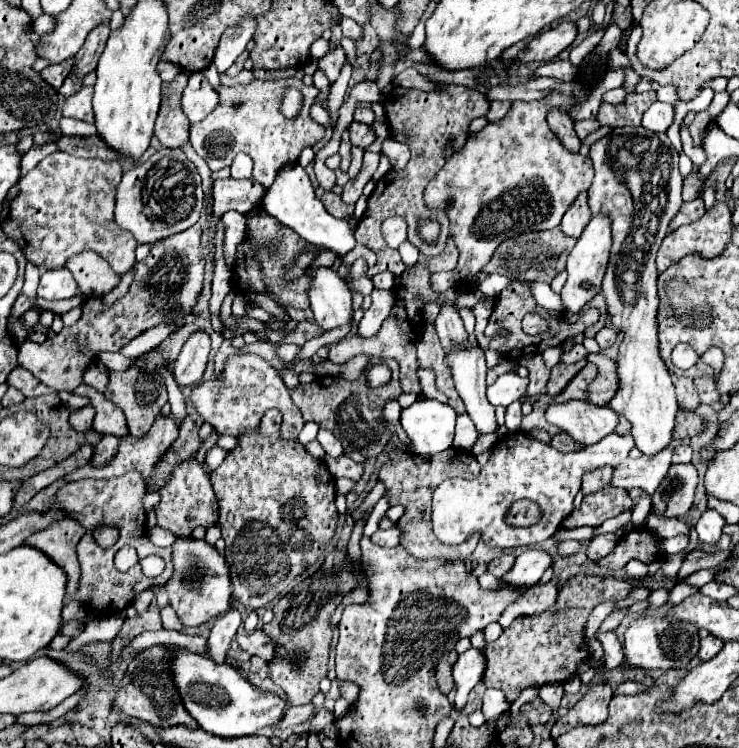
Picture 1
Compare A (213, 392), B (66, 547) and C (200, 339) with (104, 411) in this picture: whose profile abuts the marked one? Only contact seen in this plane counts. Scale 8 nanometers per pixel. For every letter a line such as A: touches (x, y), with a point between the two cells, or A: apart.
A: apart
B: apart
C: apart

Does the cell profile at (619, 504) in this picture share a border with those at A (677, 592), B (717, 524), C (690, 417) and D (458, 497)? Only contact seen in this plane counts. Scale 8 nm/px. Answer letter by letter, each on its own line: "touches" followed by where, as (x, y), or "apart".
A: apart
B: apart
C: apart
D: touches (566, 516)

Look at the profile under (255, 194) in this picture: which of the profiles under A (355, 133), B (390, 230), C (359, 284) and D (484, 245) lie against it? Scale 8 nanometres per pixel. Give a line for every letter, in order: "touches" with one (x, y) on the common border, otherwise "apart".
A: apart
B: apart
C: apart
D: apart

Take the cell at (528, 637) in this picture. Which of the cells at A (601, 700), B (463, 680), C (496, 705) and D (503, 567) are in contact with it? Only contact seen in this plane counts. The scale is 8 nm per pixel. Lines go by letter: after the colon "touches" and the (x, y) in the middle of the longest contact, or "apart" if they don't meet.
A: apart
B: touches (485, 666)
C: touches (502, 692)
D: apart

